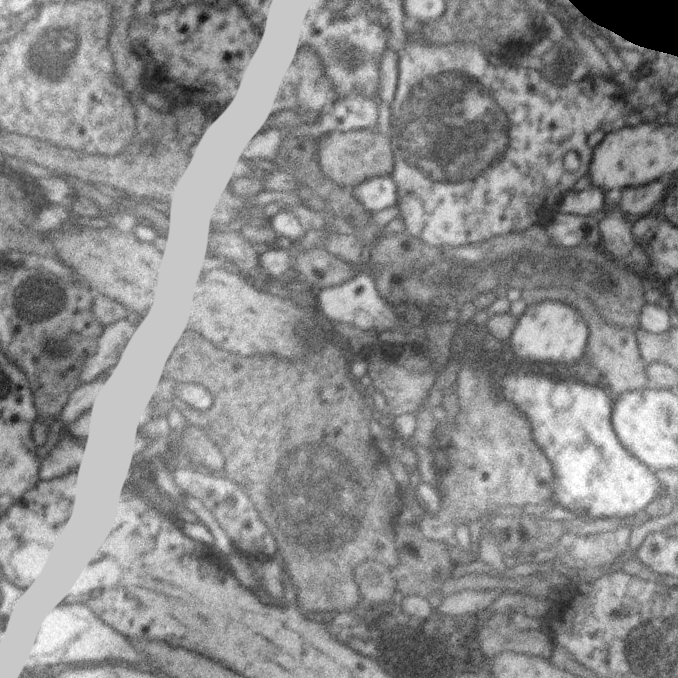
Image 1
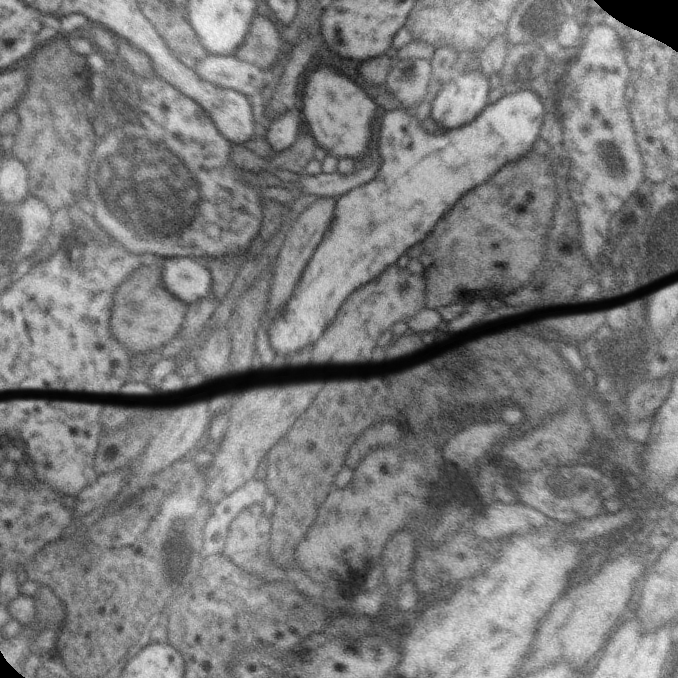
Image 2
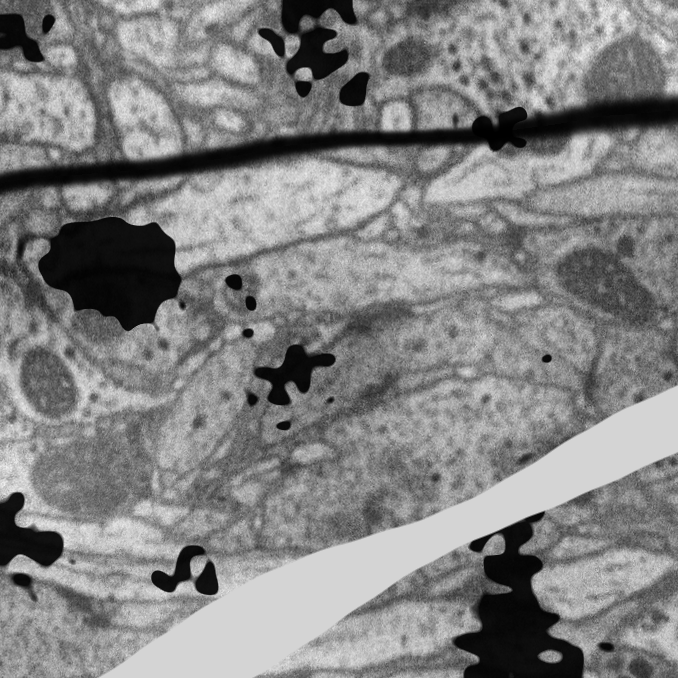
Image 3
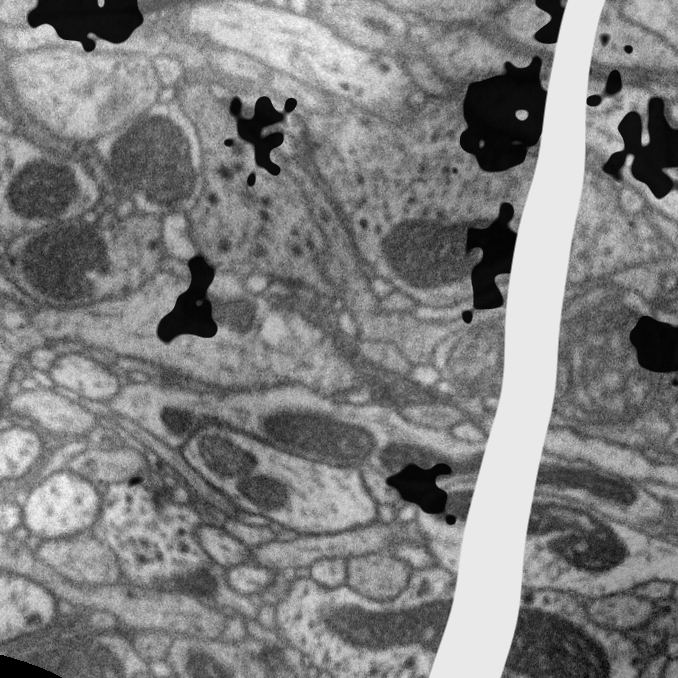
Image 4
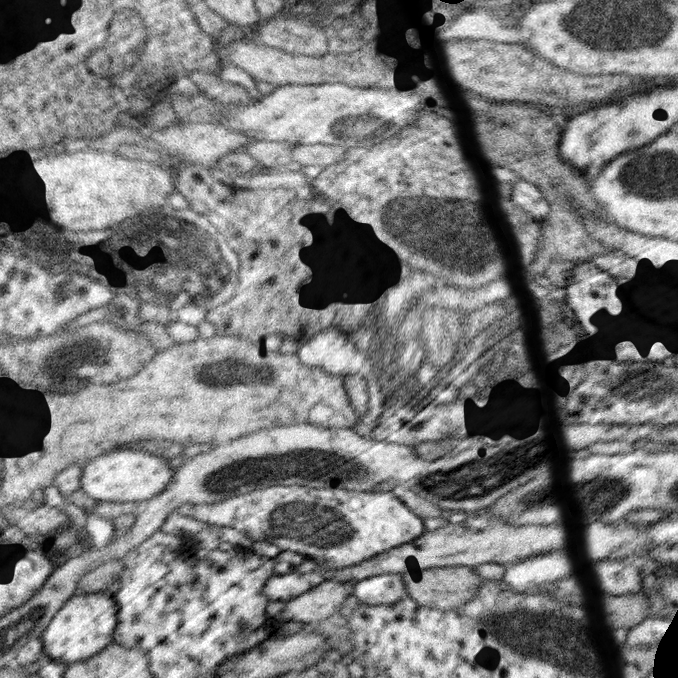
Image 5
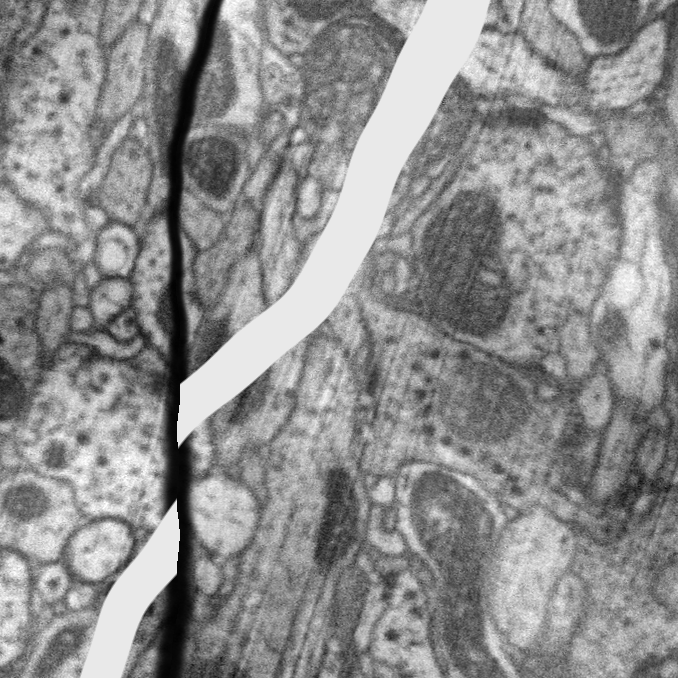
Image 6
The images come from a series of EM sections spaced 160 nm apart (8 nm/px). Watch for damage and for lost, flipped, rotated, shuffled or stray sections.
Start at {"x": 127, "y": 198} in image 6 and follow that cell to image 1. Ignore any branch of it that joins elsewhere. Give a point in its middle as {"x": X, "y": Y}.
{"x": 346, "y": 158}

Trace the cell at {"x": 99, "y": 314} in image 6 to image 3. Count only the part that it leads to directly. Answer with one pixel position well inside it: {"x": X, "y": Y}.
{"x": 227, "y": 60}

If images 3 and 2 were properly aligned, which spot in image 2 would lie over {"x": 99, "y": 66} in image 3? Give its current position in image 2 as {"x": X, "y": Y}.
{"x": 309, "y": 30}

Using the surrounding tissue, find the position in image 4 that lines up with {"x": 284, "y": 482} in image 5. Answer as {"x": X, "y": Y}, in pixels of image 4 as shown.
{"x": 240, "y": 443}

